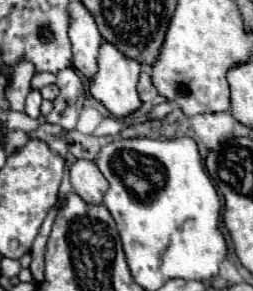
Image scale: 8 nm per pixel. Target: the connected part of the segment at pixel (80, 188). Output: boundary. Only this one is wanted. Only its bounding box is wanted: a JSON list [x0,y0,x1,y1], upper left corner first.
[70,160,108,204]

